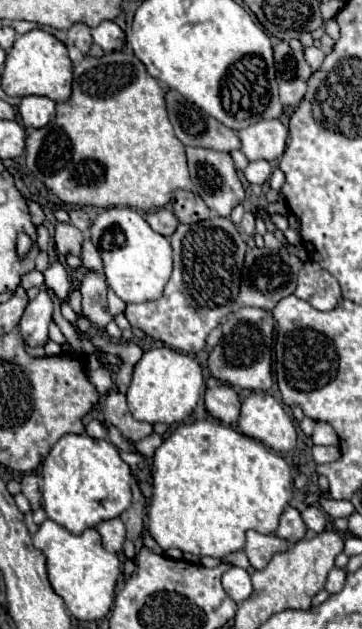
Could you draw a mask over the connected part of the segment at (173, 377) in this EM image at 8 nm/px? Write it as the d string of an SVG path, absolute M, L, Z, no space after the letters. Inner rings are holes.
M154 347L144 353L144 357L134 367L134 377L128 387L128 409L134 419L146 423L180 423L184 421L200 399L200 391L204 389L204 377L200 365L180 351L170 347Z

